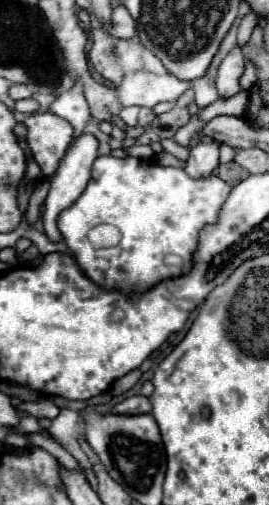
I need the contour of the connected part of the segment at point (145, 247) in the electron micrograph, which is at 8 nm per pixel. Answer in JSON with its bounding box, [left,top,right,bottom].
[58,155,232,299]

